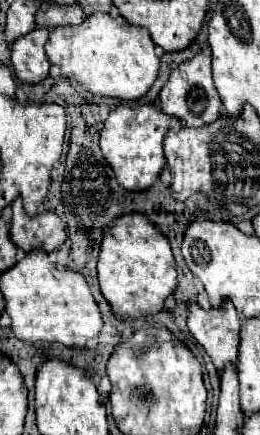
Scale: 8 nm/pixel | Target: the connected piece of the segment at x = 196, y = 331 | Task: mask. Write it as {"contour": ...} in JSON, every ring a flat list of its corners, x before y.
{"contour":[[188,302,188,330,206,348,218,370,236,362,240,318,230,302,210,310,204,310,198,302]]}

